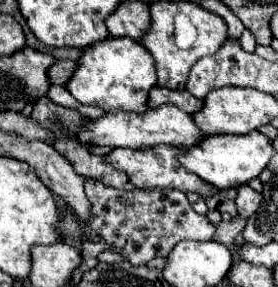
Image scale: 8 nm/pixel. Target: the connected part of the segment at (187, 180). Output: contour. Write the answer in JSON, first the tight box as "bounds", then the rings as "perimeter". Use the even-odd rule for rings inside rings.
{"bounds":[107,146,219,200],"perimeter":[[[155,146],[155,148],[149,148],[149,150],[137,150],[137,152],[133,152],[131,148],[115,148],[111,154],[107,154],[107,160],[115,168],[125,170],[129,180],[137,188],[143,188],[143,190],[149,190],[149,188],[177,188],[185,194],[195,192],[203,200],[207,200],[211,196],[217,196],[219,194],[217,188],[213,188],[211,184],[205,184],[205,180],[201,180],[199,176],[193,176],[191,172],[185,172],[185,168],[181,168],[181,164],[177,164],[179,154],[181,154],[179,148],[175,148],[175,146]]]}

